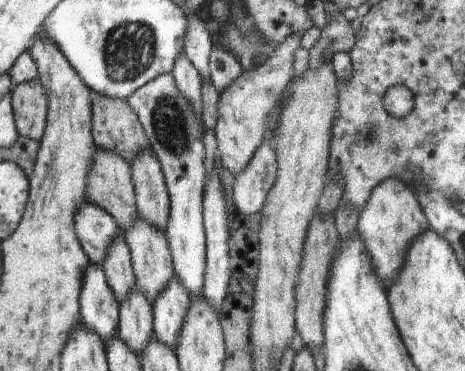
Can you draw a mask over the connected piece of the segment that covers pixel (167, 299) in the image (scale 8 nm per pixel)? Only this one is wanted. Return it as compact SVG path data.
M176 276L163 290L162 296L157 301L153 300L154 337L171 346L176 354L177 338L185 322L185 314L189 310L190 298L187 289Z

